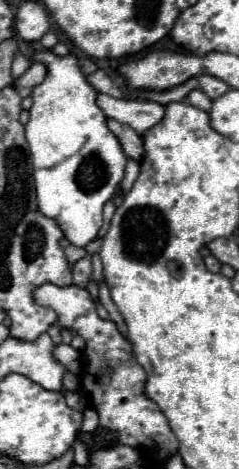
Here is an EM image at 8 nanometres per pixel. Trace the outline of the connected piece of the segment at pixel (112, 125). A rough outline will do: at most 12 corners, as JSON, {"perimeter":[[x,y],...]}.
{"perimeter":[[107,119],[127,157],[143,159],[143,139],[129,125]]}

